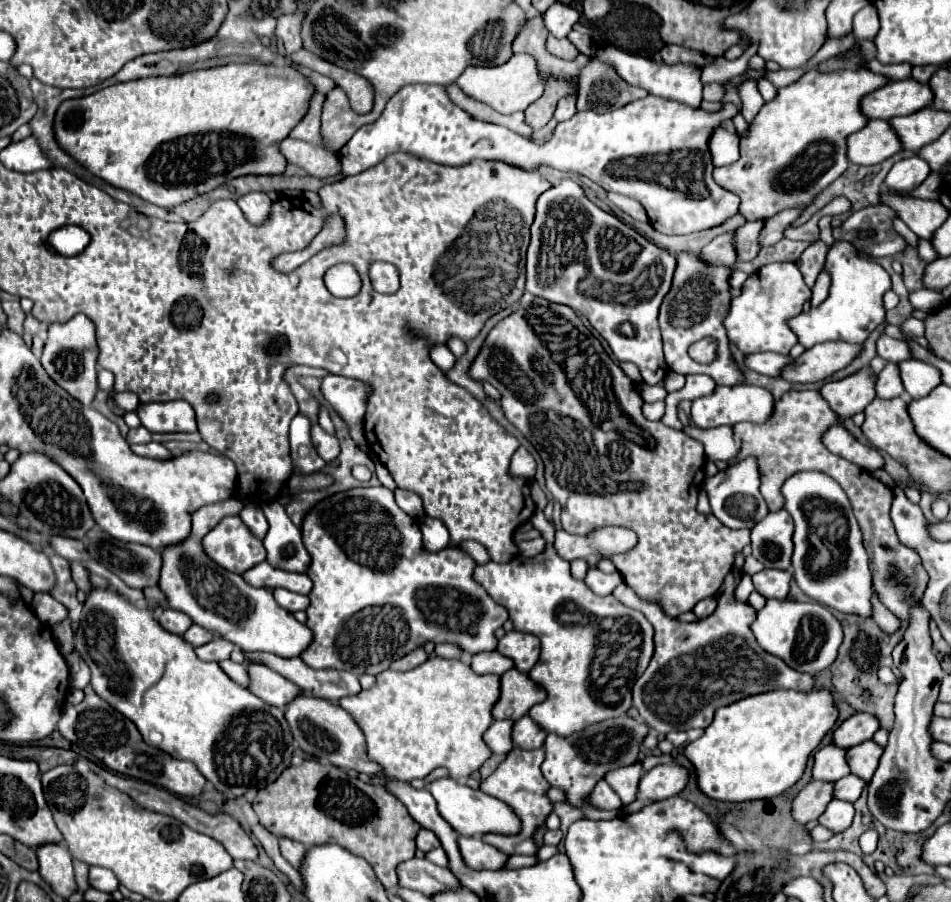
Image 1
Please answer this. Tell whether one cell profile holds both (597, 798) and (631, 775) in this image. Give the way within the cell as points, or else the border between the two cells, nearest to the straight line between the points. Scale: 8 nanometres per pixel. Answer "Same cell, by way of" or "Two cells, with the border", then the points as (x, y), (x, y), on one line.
Two cells, with the border (605, 779), (606, 782), (608, 782), (608, 784), (612, 787), (612, 790), (614, 790), (614, 792), (621, 798), (623, 807)

